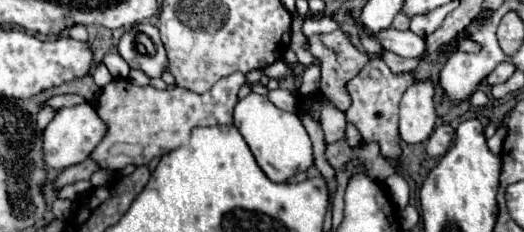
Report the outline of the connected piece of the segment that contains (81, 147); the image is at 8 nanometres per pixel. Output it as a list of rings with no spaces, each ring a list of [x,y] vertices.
[[[80,104],[80,106],[58,110],[56,118],[44,130],[46,166],[64,170],[68,166],[84,162],[92,154],[92,150],[98,146],[98,142],[104,138],[104,134],[106,134],[106,124],[102,122],[102,118],[98,118],[92,104]]]

